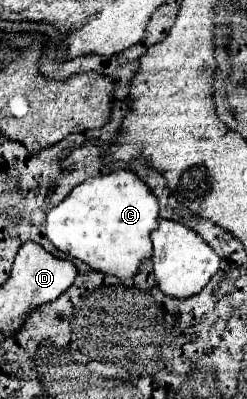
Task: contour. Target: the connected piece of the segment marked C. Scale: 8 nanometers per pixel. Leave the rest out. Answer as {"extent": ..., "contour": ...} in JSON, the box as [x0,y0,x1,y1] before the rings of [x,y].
{"extent":[45,170,159,278],"contour":[[[115,170],[89,178],[47,214],[45,236],[67,256],[83,260],[89,268],[131,278],[139,264],[151,256],[151,232],[157,228],[159,204],[149,186],[133,170]]]}

